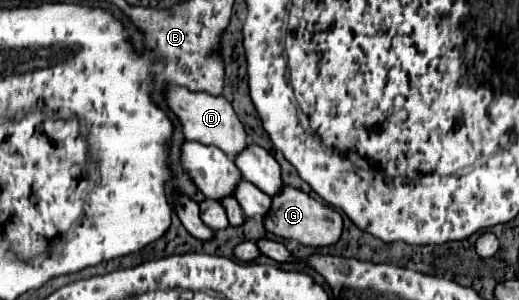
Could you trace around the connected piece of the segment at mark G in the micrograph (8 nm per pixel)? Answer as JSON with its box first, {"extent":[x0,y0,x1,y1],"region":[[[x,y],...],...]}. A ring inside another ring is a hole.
{"extent":[263,186,343,248],"region":[[[283,186],[281,192],[277,196],[273,196],[271,210],[269,210],[269,214],[263,216],[263,226],[267,232],[271,232],[283,240],[297,240],[299,244],[321,248],[321,246],[335,244],[339,240],[341,230],[343,230],[343,220],[341,220],[339,212],[335,212],[331,206],[317,202],[315,198],[311,198],[309,194],[305,194],[297,188]]]}

